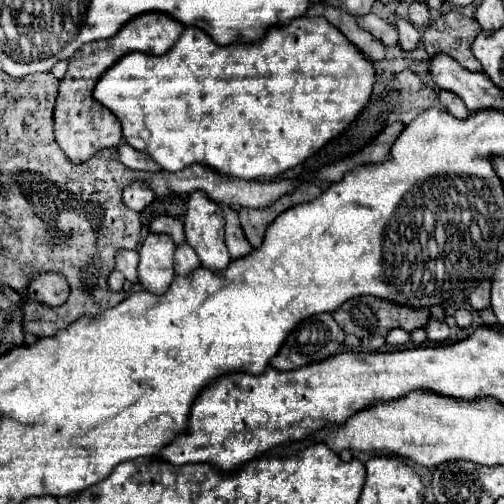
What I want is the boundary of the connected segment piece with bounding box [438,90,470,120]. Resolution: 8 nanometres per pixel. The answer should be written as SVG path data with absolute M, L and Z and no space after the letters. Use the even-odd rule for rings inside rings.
M442 90L440 94L438 94L438 98L440 98L440 104L452 114L452 116L456 116L456 118L468 118L470 116L470 112L466 110L466 106L462 104L462 100L458 98L458 96L454 96L452 92L448 92L448 90Z

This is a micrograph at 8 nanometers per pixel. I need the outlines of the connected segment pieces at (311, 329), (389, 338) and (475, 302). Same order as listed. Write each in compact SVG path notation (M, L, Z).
M318 314L302 320L284 340L278 354L270 360L276 370L294 370L312 362L320 362L340 350L344 332L332 314Z
M392 329L386 336L386 344L391 347L405 345L410 341L410 333L400 329Z
M490 280L480 282L470 294L470 304L474 310L484 310L490 306Z

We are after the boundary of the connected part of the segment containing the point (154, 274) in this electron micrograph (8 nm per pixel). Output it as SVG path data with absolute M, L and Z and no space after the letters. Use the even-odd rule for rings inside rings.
M148 234L140 246L140 284L152 294L164 294L174 280L176 244L166 234Z

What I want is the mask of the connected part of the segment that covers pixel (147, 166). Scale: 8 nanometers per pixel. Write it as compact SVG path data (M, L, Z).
M120 144L118 154L120 154L120 162L132 170L162 172L162 168L158 168L158 164L154 164L154 160L150 160L150 156L146 156L146 152L138 152L138 150L130 148L128 144Z

